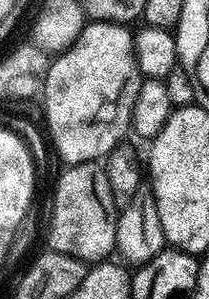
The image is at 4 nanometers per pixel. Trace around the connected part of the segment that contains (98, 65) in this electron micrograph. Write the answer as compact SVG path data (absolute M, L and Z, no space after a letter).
M88 22L83 32L50 60L47 75L42 81L41 104L50 146L55 146L55 151L64 159L64 164L106 160L126 140L123 138L131 131L133 107L143 81L135 56L135 36L132 28L122 23Z

